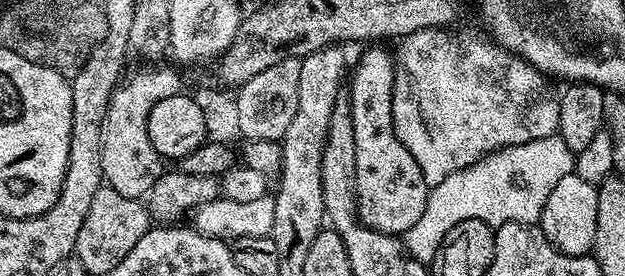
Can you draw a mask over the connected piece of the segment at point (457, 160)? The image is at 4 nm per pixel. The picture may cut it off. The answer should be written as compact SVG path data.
M446 28L412 32L397 43L394 58L392 116L398 139L412 152L427 187L439 186L448 176L504 146L540 140L558 133L558 100L551 79L520 56L505 50L489 37L449 34Z

